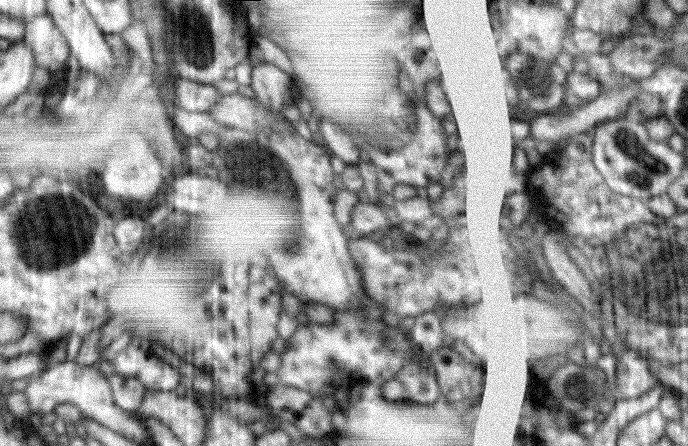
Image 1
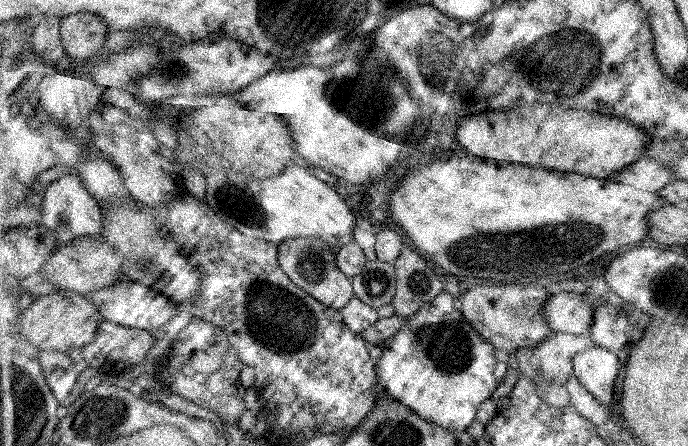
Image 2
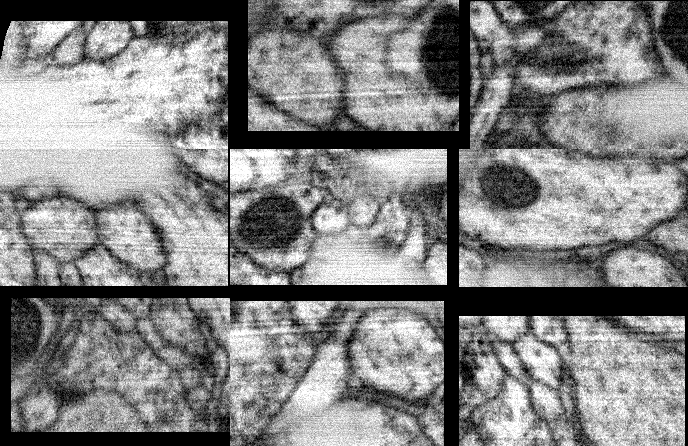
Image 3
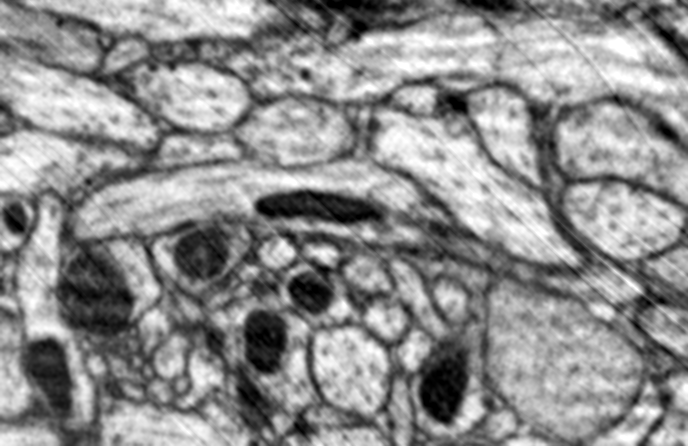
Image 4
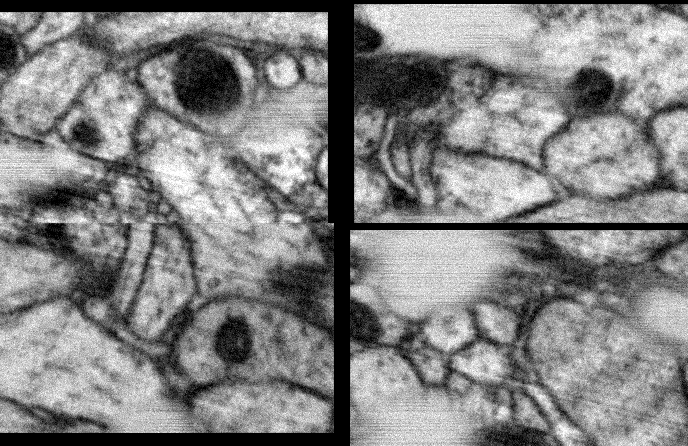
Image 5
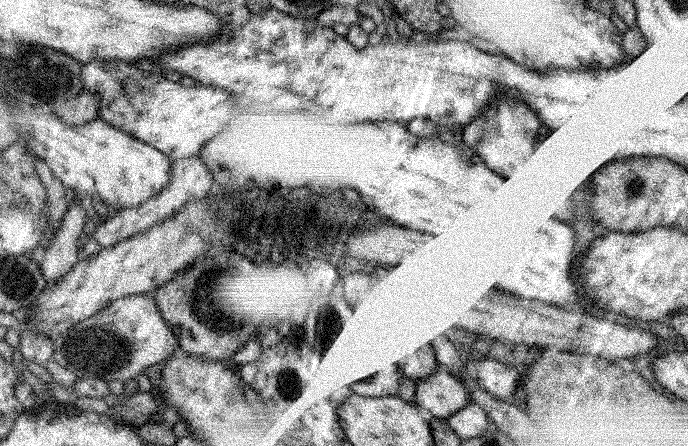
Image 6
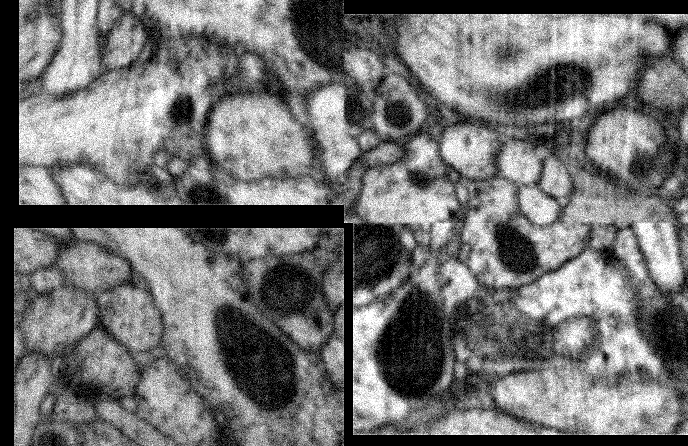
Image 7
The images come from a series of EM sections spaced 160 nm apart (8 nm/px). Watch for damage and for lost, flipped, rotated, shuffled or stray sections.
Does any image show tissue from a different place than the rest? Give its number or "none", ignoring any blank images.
1

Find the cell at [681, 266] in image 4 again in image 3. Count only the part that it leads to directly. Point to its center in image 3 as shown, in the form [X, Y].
[682, 233]

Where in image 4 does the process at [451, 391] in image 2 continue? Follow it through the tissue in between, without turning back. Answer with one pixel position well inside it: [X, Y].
[353, 372]

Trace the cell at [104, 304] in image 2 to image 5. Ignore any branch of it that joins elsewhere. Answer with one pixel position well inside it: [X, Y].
[103, 124]

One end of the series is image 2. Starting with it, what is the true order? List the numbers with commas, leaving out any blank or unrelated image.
2, 7, 3, 5, 6, 4

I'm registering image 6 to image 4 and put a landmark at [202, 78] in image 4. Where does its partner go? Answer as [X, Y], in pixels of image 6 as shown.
[216, 97]

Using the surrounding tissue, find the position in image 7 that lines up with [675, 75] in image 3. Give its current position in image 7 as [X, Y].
[655, 360]

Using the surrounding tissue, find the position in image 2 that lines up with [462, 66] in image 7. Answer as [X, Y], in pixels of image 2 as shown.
[475, 232]

